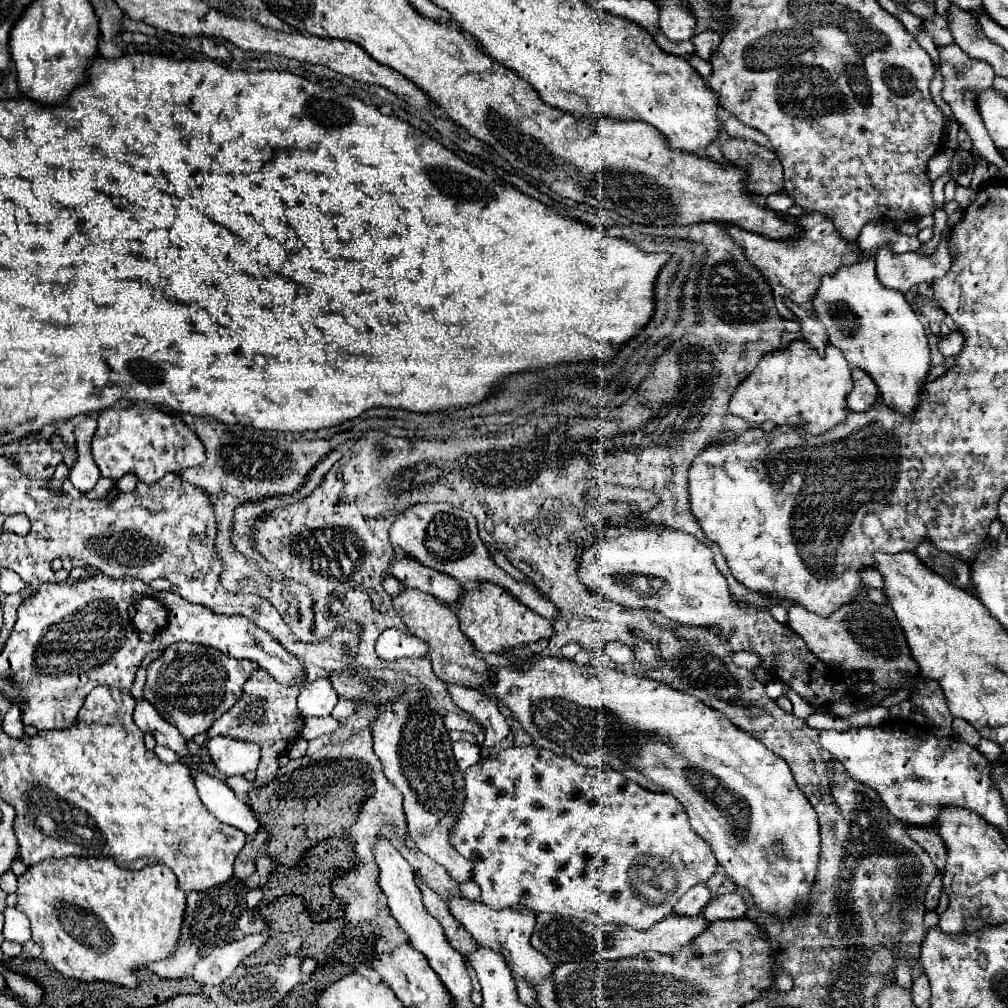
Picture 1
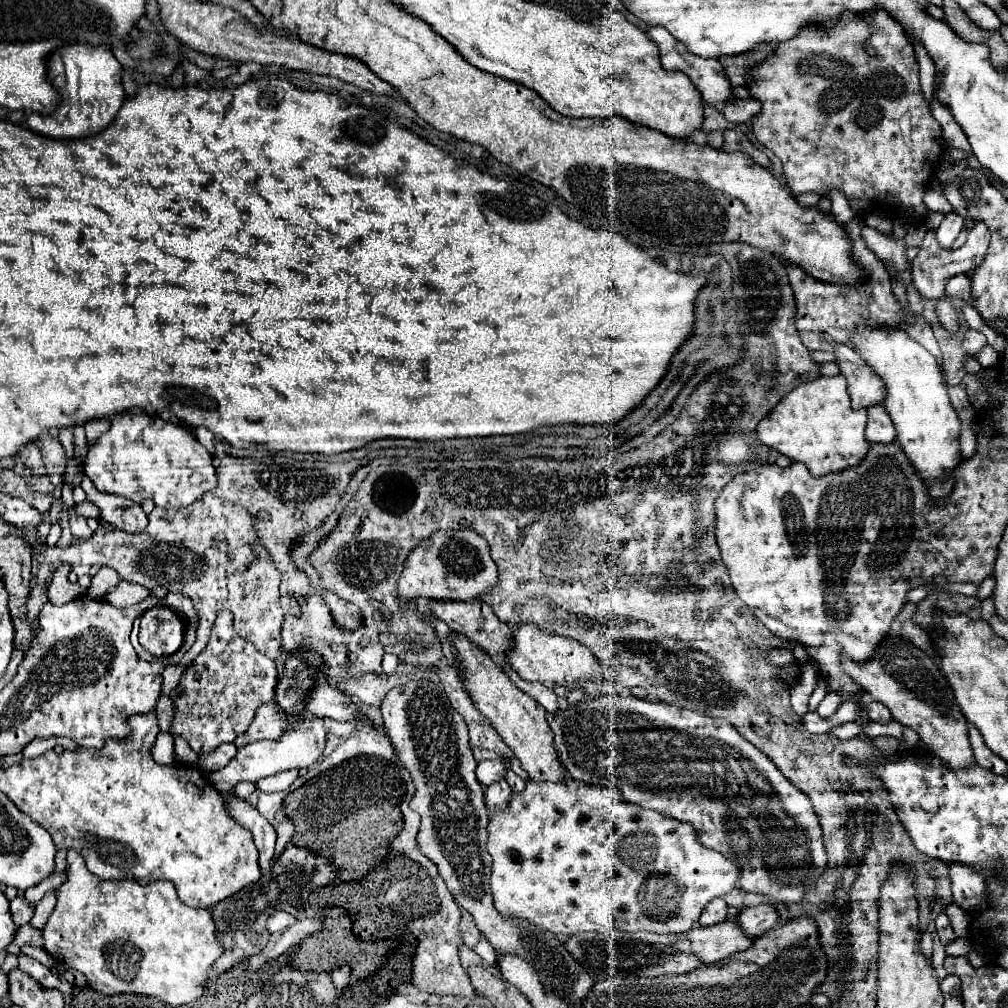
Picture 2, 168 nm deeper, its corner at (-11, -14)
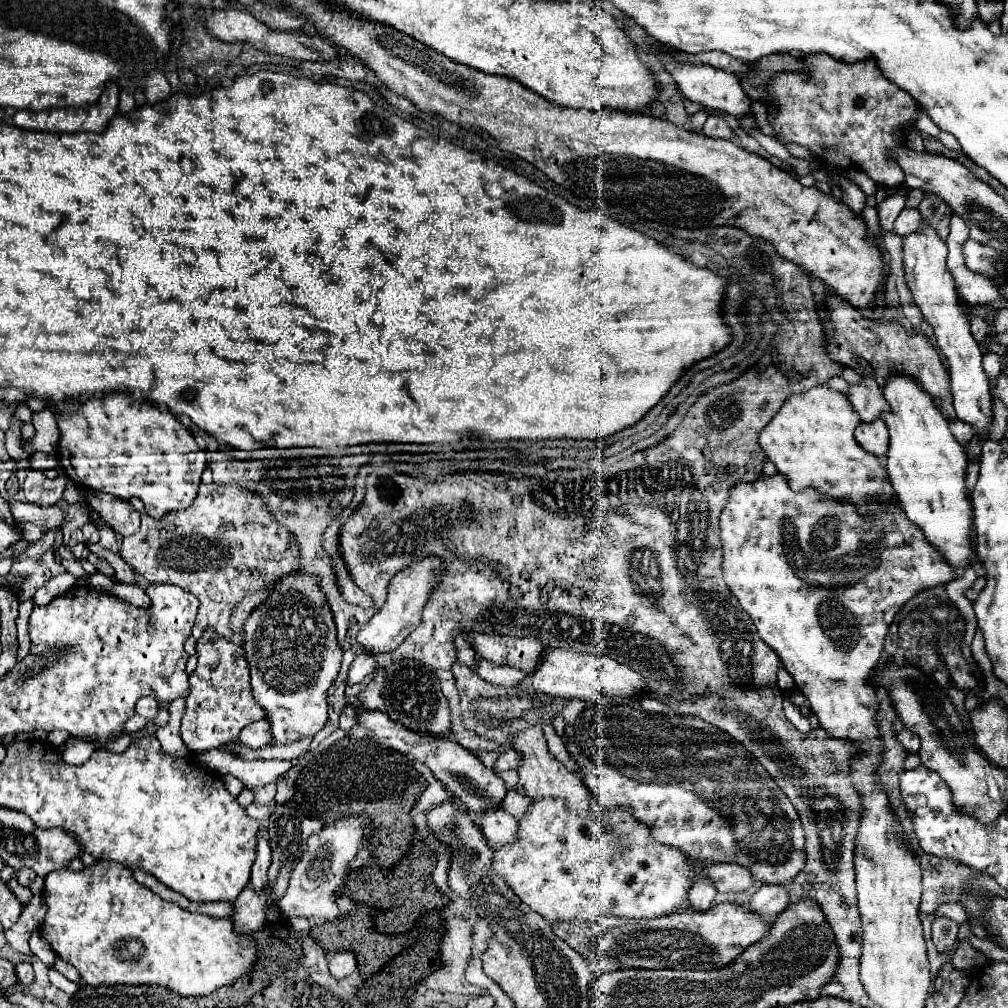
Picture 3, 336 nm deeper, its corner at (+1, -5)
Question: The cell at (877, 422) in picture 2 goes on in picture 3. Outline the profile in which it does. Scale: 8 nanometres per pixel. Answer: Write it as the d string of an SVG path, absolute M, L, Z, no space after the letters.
M879 418L879 422L871 422L871 426L859 424L857 430L855 430L855 440L869 454L887 456L889 434L887 434L887 426L885 426L885 422L881 418Z

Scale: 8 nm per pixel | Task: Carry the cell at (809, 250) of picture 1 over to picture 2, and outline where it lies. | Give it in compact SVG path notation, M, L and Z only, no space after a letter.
M855 217L853 221L845 223L843 229L845 229L845 233L851 241L851 247L853 247L853 259L865 271L865 277L861 283L857 283L857 285L825 283L825 281L819 281L811 275L807 275L799 267L785 263L789 283L791 283L791 289L795 295L795 303L797 303L795 327L797 327L799 337L807 349L831 351L829 341L847 343L847 327L851 327L851 323L859 323L861 317L871 319L871 323L895 323L895 325L899 325L899 321L905 319L905 315L891 291L891 279L889 279L885 265L875 257L875 253L871 249L867 249L867 245L863 243L863 239L859 235L861 233L861 219Z

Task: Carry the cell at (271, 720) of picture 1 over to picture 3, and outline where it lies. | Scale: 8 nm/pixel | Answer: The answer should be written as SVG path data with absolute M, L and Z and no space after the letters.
M261 719L259 722L253 722L251 726L245 726L241 730L241 736L237 738L239 744L243 744L245 748L251 750L261 750L265 746L273 746L275 740L271 738L271 728L266 719Z

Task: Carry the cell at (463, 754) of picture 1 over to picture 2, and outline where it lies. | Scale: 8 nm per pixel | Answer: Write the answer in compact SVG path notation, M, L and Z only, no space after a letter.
M501 759L481 761L481 763L477 763L475 775L481 785L489 785L489 783L495 783L495 779L501 779L505 775L505 767L503 767Z

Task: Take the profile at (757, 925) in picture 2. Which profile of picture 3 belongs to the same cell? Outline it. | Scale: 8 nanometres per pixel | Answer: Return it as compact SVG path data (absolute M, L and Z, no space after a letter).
M765 884L751 898L751 910L771 918L777 918L789 904L791 896L781 884Z

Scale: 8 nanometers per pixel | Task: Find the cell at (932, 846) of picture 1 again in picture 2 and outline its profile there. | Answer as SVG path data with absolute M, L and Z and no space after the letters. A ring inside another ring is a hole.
M947 863L953 901L963 907L965 911L983 909L987 905L987 891L985 891L985 877L983 873L975 871L965 863ZM953 865L953 869L951 869Z

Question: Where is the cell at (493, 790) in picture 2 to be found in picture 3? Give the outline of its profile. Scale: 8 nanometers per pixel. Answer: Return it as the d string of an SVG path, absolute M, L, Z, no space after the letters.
M503 808L489 810L487 814L481 814L481 830L487 840L487 844L497 850L501 846L513 844L517 840L517 820L509 816Z

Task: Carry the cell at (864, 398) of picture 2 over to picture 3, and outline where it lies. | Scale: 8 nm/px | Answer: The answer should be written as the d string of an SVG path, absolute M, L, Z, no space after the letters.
M865 366L865 376L861 376L861 384L851 386L849 390L849 402L853 410L859 414L861 422L873 422L881 418L883 412L887 412L887 400L883 398L881 388L877 386L873 372L869 366Z

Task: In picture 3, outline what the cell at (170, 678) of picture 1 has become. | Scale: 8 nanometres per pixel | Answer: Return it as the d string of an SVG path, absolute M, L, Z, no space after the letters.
M207 630L205 636L197 640L197 656L199 656L199 664L195 672L189 676L191 694L187 696L187 708L185 708L185 716L181 722L181 738L191 752L205 752L211 748L221 748L229 740L235 740L247 724L265 718L265 710L255 702L251 694L249 668L247 668L247 662L243 660L241 646L231 644L227 640L219 640L211 630Z

